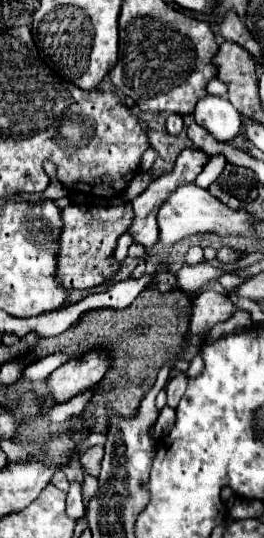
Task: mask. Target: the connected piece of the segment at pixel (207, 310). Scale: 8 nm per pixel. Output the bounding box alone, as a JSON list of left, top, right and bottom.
[188,291,234,337]

